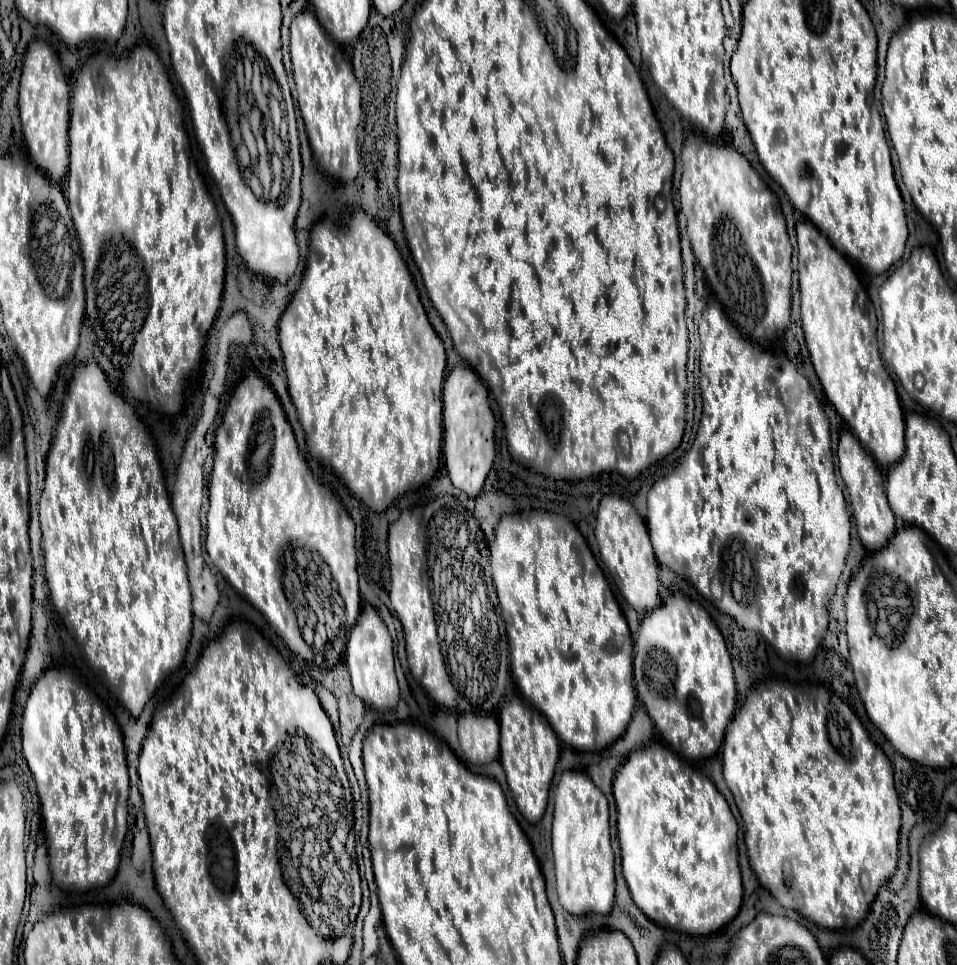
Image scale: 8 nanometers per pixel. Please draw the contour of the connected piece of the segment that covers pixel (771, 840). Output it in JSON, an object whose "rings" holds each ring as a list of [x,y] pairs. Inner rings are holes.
{"rings":[[[762,681],[755,685],[745,703],[741,705],[733,721],[729,723],[722,747],[723,775],[735,797],[735,803],[741,811],[745,825],[745,845],[749,851],[751,867],[759,879],[759,883],[773,893],[773,897],[785,907],[795,909],[809,921],[817,923],[825,929],[851,929],[855,927],[869,911],[871,901],[875,899],[879,887],[893,875],[897,865],[897,843],[899,843],[899,827],[901,827],[901,809],[893,785],[893,767],[887,755],[871,741],[859,717],[851,711],[851,707],[837,697],[835,691],[827,687],[815,687],[815,693],[809,697],[801,697],[797,701],[793,687],[779,681]]]}

